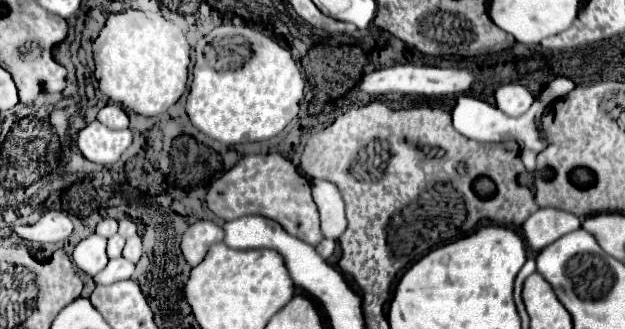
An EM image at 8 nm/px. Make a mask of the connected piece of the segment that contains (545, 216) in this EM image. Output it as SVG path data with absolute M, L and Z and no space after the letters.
M538 208L532 214L532 218L528 218L522 224L526 242L536 252L540 252L560 236L578 228L580 228L580 220L574 214L558 208Z

